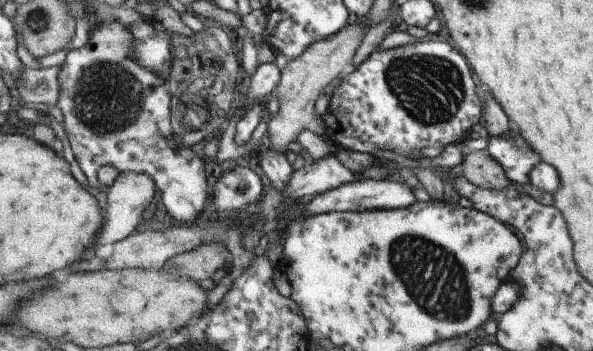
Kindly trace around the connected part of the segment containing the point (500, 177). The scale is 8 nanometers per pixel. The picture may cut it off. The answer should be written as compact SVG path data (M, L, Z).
M489 149L465 155L463 175L476 185L491 190L511 189L513 182L505 165L502 165Z

